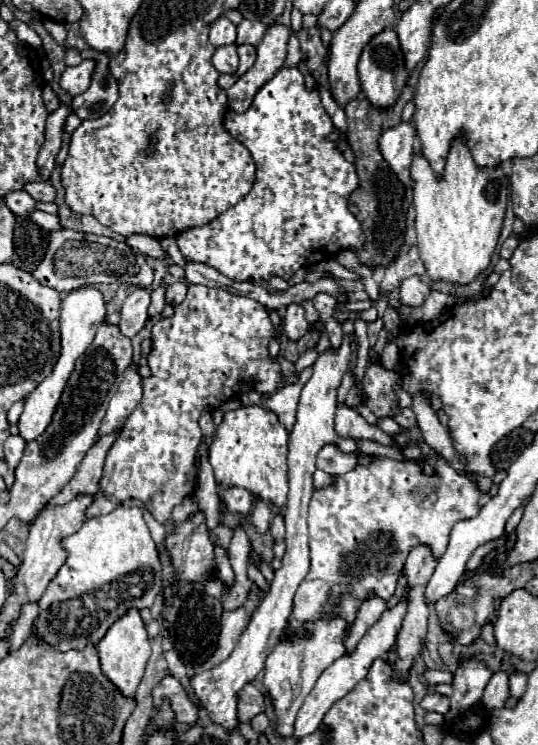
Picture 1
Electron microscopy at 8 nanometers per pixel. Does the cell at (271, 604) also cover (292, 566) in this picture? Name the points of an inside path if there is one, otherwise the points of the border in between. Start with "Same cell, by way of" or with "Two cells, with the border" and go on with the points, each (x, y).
Same cell, by way of (279, 577)

